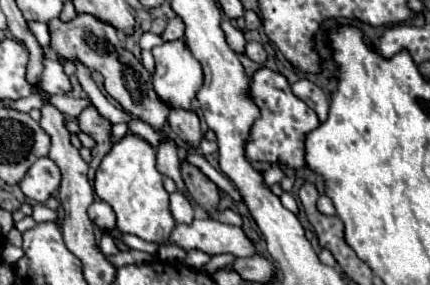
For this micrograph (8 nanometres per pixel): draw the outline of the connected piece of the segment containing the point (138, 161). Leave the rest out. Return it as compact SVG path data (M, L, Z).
M133 134L115 142L111 152L101 160L93 184L97 196L115 210L121 232L135 234L145 242L169 242L175 218L169 212L169 194L163 188L163 176L155 168L155 150L149 142Z

